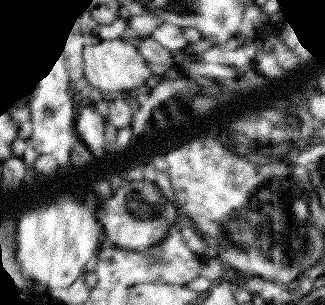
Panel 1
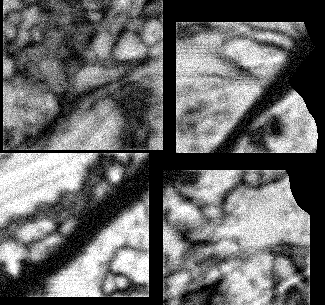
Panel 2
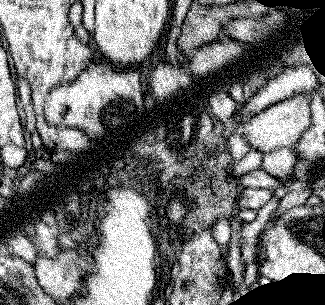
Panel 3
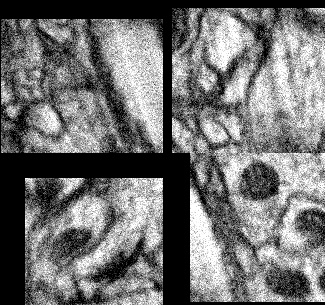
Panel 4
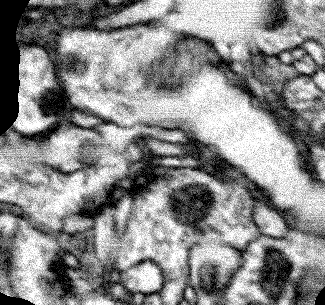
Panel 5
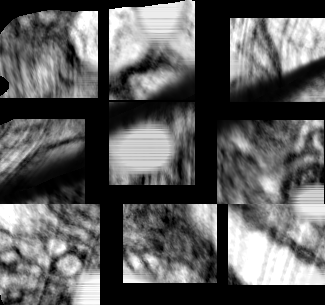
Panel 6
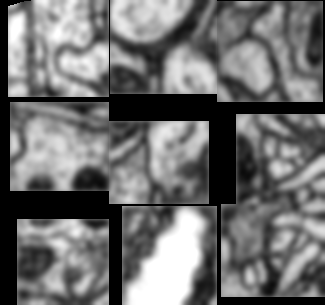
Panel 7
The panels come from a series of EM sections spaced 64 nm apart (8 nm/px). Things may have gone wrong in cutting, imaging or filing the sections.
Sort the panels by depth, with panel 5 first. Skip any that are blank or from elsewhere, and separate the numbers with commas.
5, 4, 2, 7, 3, 6, 1

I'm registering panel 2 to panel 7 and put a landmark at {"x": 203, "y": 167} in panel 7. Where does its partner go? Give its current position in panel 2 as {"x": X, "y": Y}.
{"x": 148, "y": 83}

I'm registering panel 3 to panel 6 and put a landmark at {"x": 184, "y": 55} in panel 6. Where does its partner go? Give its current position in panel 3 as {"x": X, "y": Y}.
{"x": 83, "y": 64}

